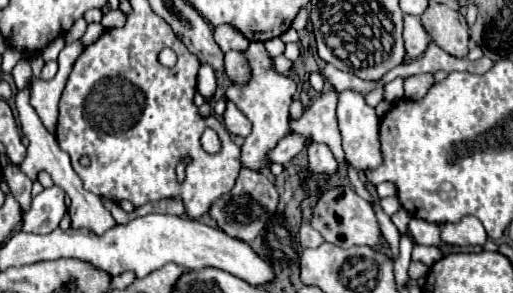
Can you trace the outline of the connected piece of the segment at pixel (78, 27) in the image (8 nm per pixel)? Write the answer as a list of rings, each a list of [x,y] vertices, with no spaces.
[[[80,17],[74,25],[72,25],[72,29],[66,33],[66,43],[72,43],[72,41],[76,41],[76,39],[80,39],[82,35],[84,35],[84,31],[86,31],[86,27],[88,27],[88,23],[86,23],[86,19],[84,17]]]

